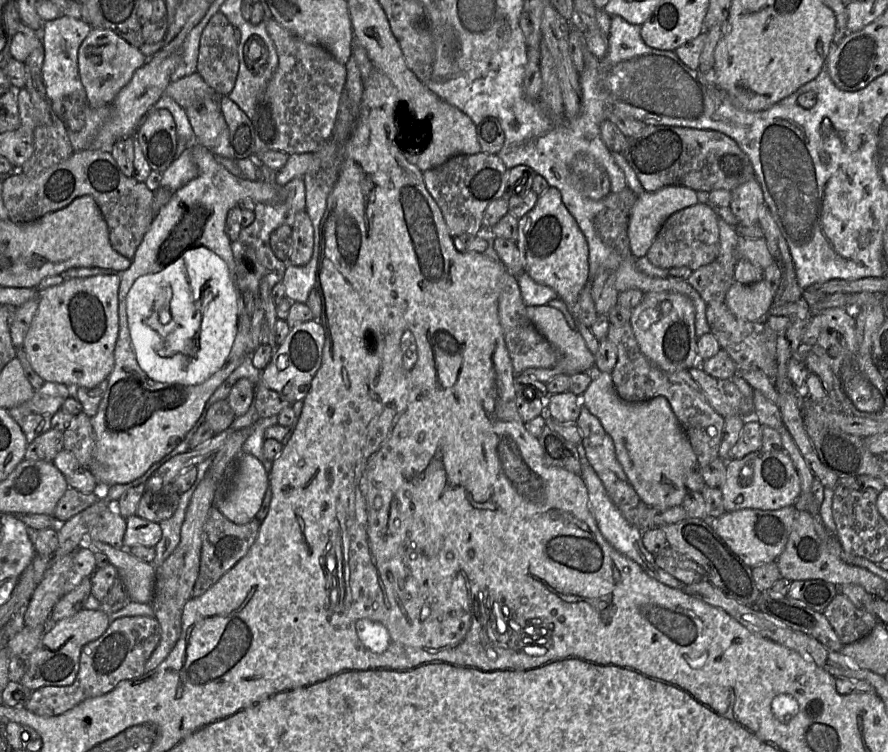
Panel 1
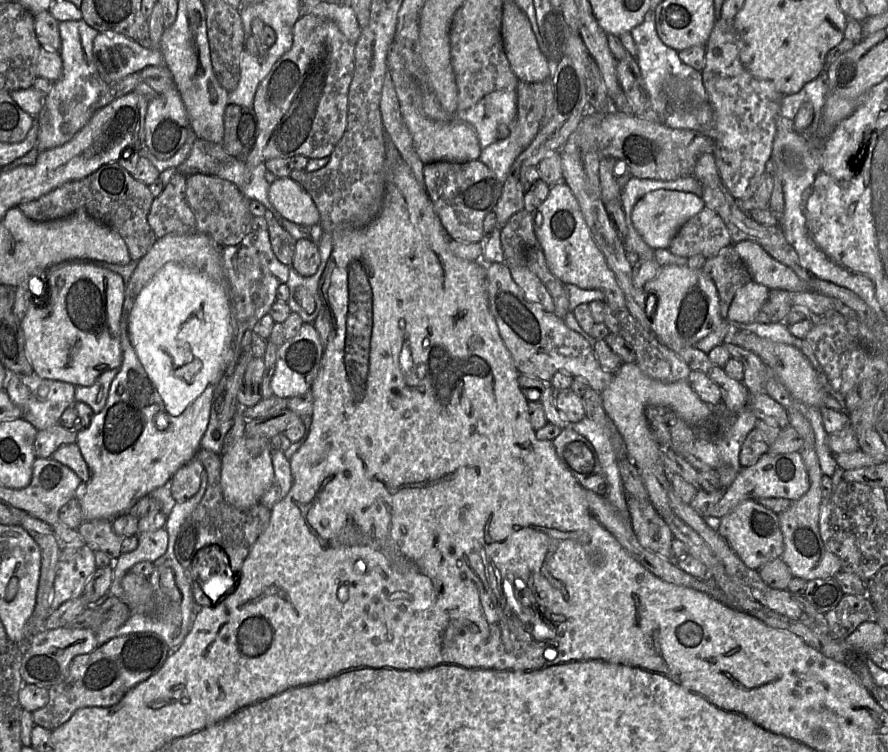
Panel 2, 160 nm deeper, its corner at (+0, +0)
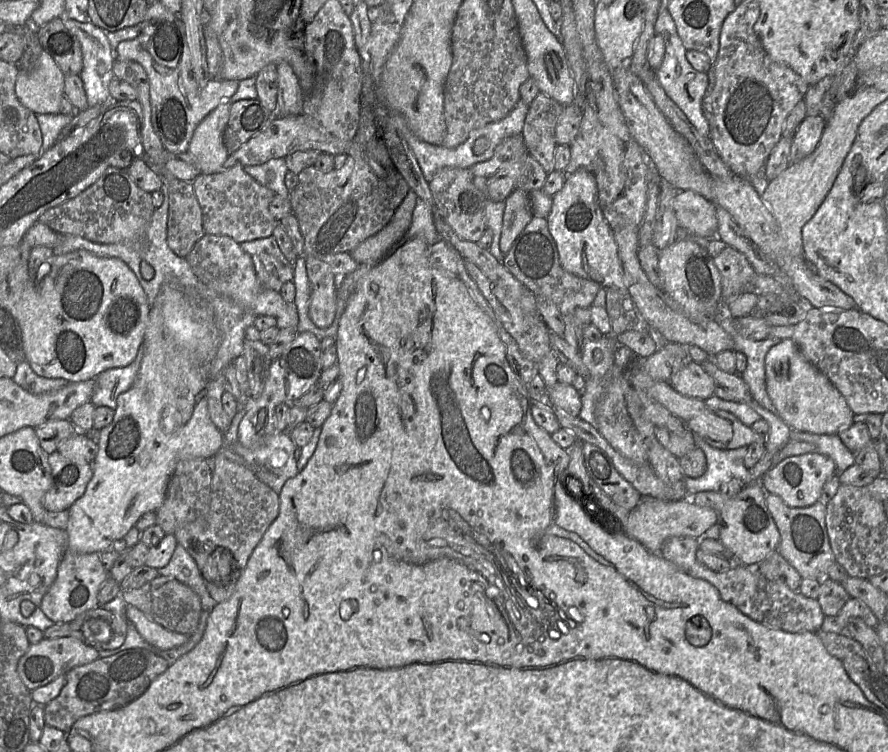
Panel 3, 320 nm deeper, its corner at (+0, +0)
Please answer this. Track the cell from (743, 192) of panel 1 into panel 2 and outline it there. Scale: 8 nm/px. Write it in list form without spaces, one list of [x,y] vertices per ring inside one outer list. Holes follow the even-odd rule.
[[[717,19],[705,46],[705,67],[701,71],[716,121],[714,151],[721,183],[738,201],[750,200],[756,193],[762,176],[767,173],[780,101],[784,97],[774,84],[754,78],[742,65],[739,57],[738,36],[733,22]]]

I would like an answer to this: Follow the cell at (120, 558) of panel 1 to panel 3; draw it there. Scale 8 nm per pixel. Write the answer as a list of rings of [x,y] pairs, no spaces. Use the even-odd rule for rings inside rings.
[[[57,450],[48,455],[51,486],[42,504],[47,512],[69,510],[85,493],[93,476],[93,463],[77,463],[63,457]]]

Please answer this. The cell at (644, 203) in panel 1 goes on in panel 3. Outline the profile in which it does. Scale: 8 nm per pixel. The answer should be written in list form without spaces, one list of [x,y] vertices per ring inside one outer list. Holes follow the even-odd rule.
[[[691,190],[679,191],[673,200],[678,226],[708,239],[717,238],[715,204]]]

